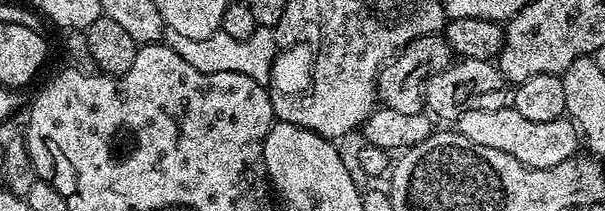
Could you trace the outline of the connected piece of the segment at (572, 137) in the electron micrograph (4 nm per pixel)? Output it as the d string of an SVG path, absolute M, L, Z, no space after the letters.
M511 106L498 110L466 110L466 114L454 121L454 128L470 138L470 142L502 150L510 154L510 158L518 158L518 162L531 168L558 166L558 162L566 162L566 158L577 155L579 148L576 147L582 144L582 137L571 120L561 118L554 122L530 122L530 118L522 118L522 114Z

